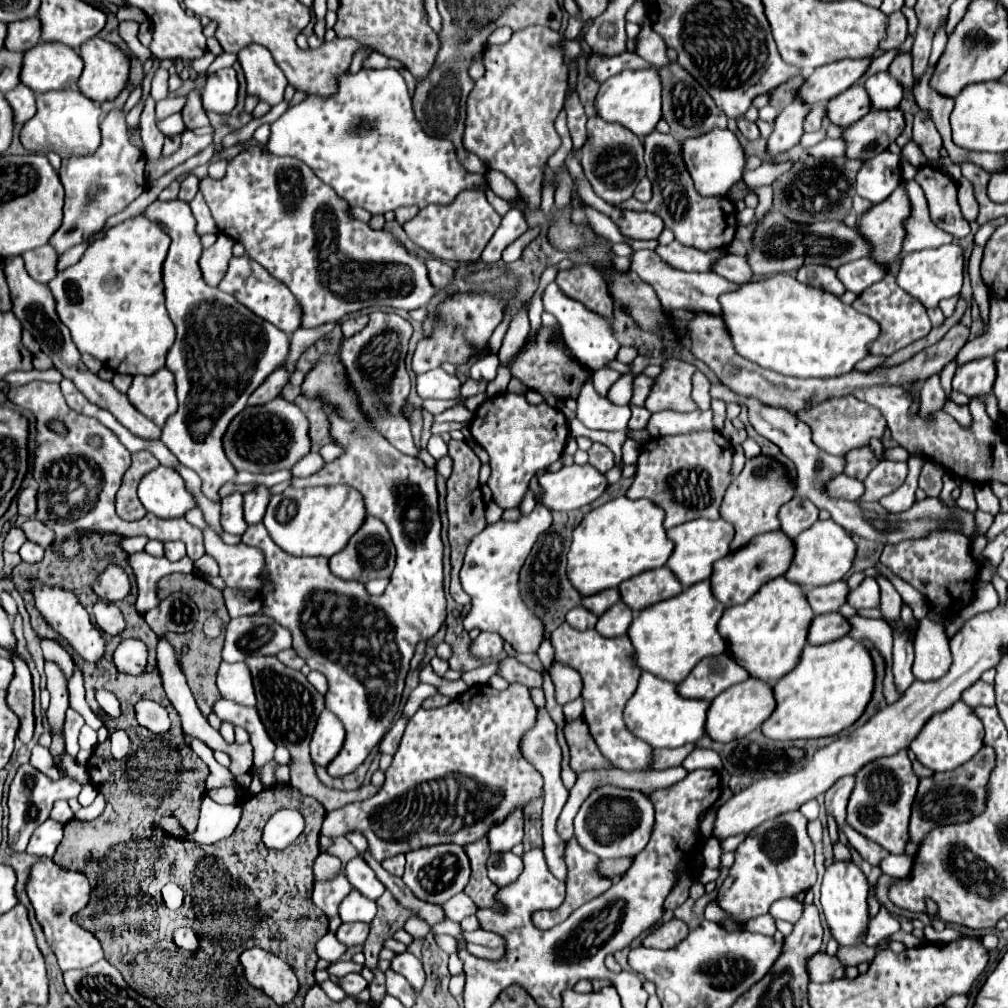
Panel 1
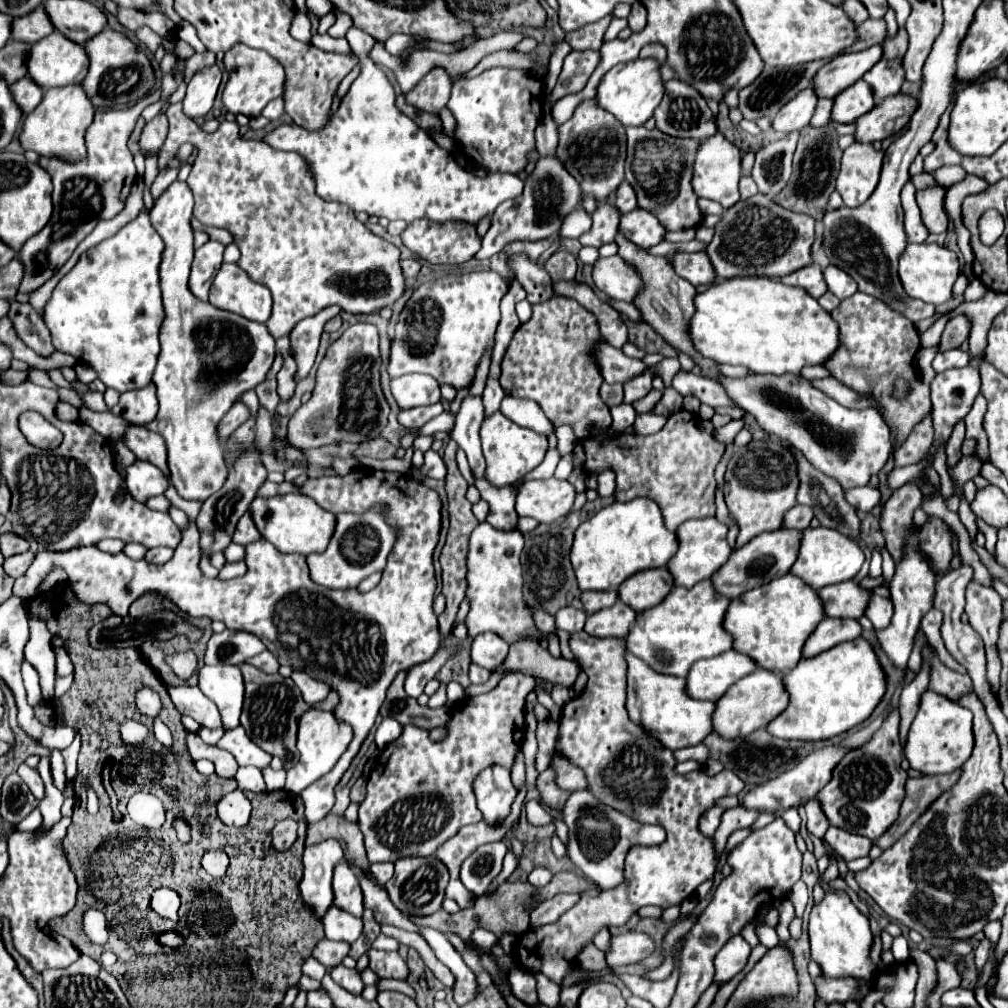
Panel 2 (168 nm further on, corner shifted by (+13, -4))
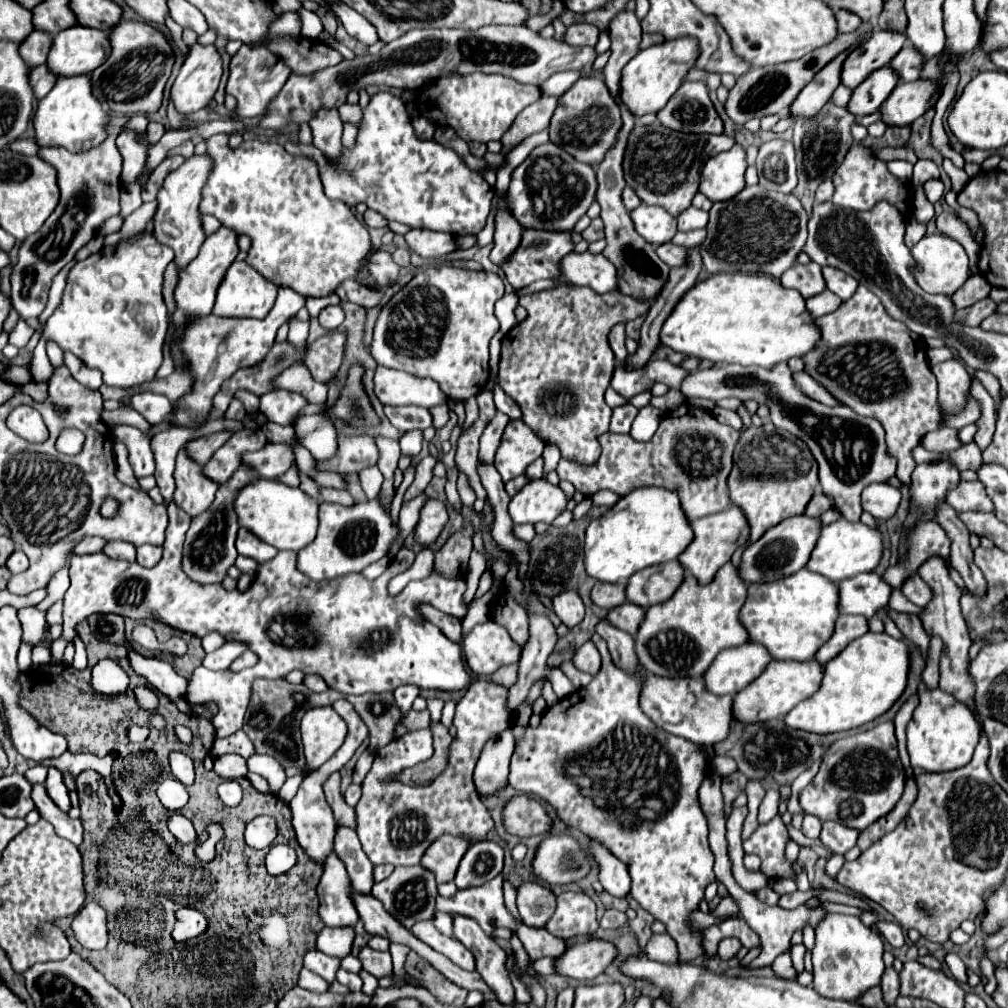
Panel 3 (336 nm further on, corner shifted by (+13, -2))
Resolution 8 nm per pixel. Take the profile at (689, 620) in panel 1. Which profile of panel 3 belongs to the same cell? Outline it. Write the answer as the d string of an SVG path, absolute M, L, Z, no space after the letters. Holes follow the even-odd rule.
M731 563L723 565L707 585L699 585L691 573L685 573L685 581L669 601L647 609L645 621L635 635L639 661L649 673L659 677L703 677L719 651L749 641L747 629L743 629L739 619L745 599L747 583Z

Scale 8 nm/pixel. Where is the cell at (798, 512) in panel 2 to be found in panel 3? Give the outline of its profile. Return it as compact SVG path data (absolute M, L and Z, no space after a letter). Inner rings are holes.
M815 493L813 495L813 499L809 501L809 505L807 505L807 509L805 509L805 515L809 515L809 517L819 517L821 513L825 513L825 511L829 511L833 507L833 501L831 501L831 497L827 497L825 493Z

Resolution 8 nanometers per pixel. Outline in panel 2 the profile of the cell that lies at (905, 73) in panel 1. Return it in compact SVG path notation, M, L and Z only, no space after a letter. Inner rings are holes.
M899 29L895 39L883 41L883 59L899 59L907 51L907 33L905 29Z

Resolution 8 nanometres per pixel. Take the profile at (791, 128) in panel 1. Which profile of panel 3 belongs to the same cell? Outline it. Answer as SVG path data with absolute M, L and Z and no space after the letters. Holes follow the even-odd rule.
M851 45L851 49L847 49L847 53L835 57L833 61L829 61L829 63L817 73L817 77L815 77L809 85L803 87L803 91L797 95L795 103L793 103L791 109L789 109L791 115L795 115L795 117L801 117L801 115L813 117L815 113L819 113L819 109L831 99L833 91L839 87L839 83L841 83L839 73L841 73L843 61L847 59L847 55L849 55L855 47L859 47L859 45Z

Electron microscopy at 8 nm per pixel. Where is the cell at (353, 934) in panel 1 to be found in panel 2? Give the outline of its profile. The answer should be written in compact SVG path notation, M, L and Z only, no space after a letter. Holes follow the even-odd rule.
M321 939L315 949L313 949L313 957L317 961L321 961L325 967L337 967L347 955L349 955L351 945L343 943L343 941L331 941L331 939Z

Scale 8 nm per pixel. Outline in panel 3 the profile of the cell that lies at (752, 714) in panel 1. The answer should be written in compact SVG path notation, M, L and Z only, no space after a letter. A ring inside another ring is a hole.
M771 661L769 667L743 689L739 695L735 695L733 711L735 717L743 723L757 723L757 721L767 721L775 717L787 715L797 703L805 701L811 697L819 687L823 679L823 665L813 661Z

